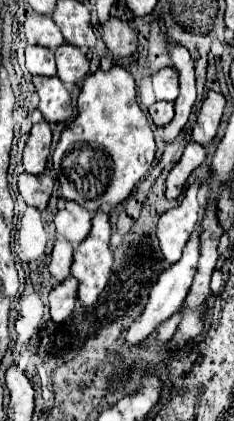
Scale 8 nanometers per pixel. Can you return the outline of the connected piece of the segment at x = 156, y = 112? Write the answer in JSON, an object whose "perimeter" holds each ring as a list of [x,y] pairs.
{"perimeter":[[[156,101],[154,105],[150,105],[150,117],[154,121],[156,127],[164,127],[166,123],[172,121],[172,115],[174,115],[174,103],[168,103],[168,101]]]}

